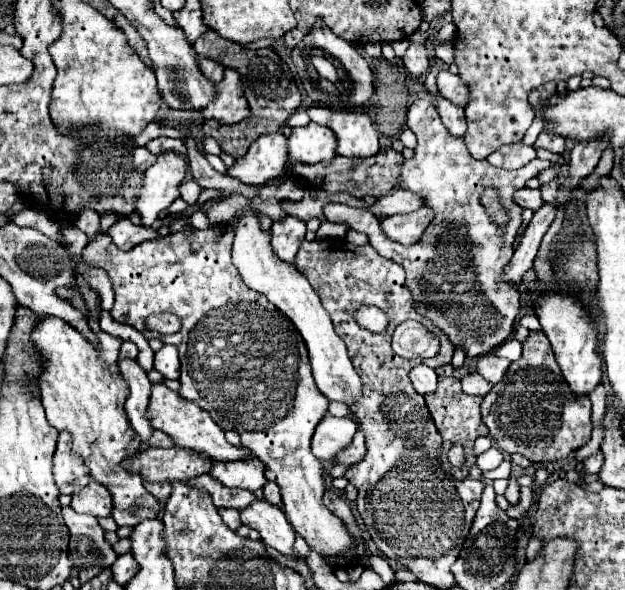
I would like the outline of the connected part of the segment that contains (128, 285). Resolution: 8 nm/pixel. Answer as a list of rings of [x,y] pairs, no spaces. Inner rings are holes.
[[[230,222],[212,226],[208,230],[188,228],[178,234],[168,234],[162,240],[142,242],[130,252],[116,248],[108,234],[100,234],[92,242],[88,242],[82,260],[86,266],[106,270],[114,290],[114,306],[110,310],[114,322],[136,328],[148,340],[160,338],[164,344],[174,344],[178,348],[182,362],[180,376],[182,386],[178,390],[180,396],[202,406],[202,410],[206,410],[222,430],[238,432],[244,448],[248,448],[256,458],[264,462],[266,478],[276,482],[282,490],[284,512],[294,532],[302,536],[306,544],[322,558],[330,558],[336,554],[354,556],[356,564],[366,568],[370,564],[368,560],[372,552],[368,548],[362,548],[362,544],[354,544],[354,538],[350,536],[346,524],[342,524],[342,520],[336,518],[322,504],[324,496],[322,468],[310,450],[310,438],[314,434],[316,424],[326,416],[328,400],[318,392],[314,384],[306,344],[298,330],[294,328],[294,324],[290,322],[290,318],[286,318],[260,292],[250,290],[242,282],[238,270],[234,268],[230,260],[234,240],[232,226],[234,224]],[[160,312],[176,314],[182,320],[182,328],[172,336],[148,330],[146,318]]]

